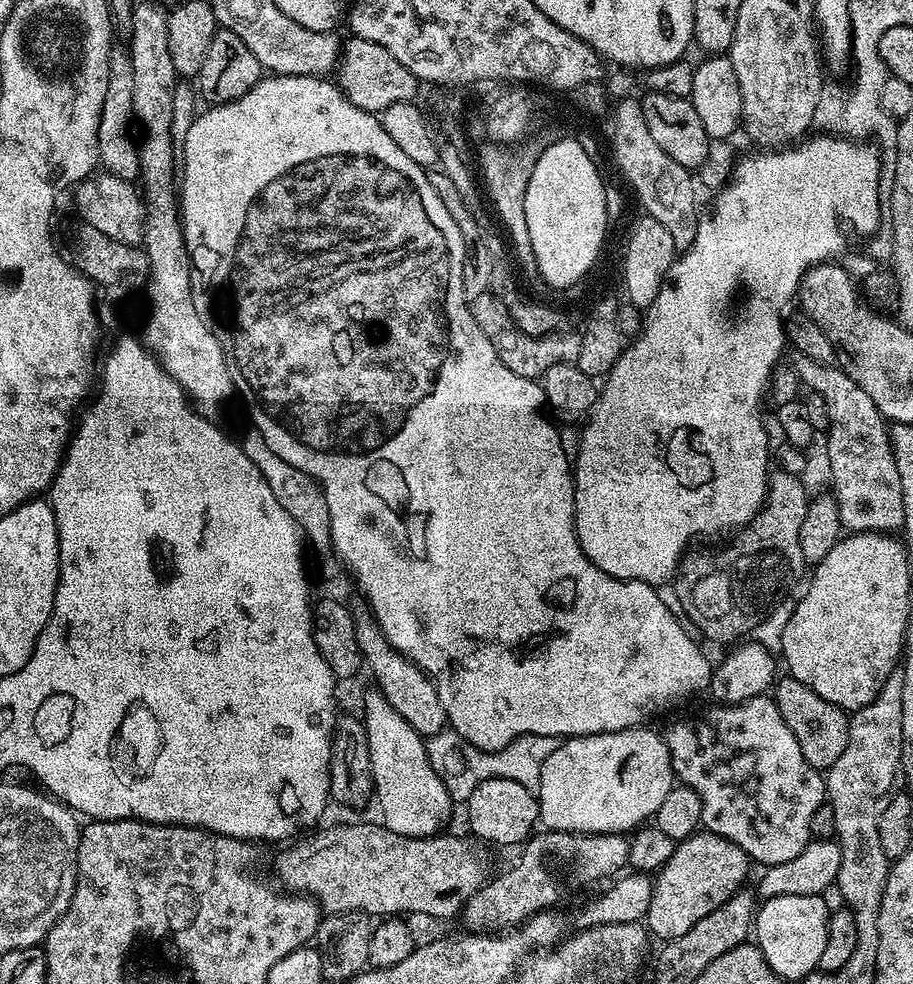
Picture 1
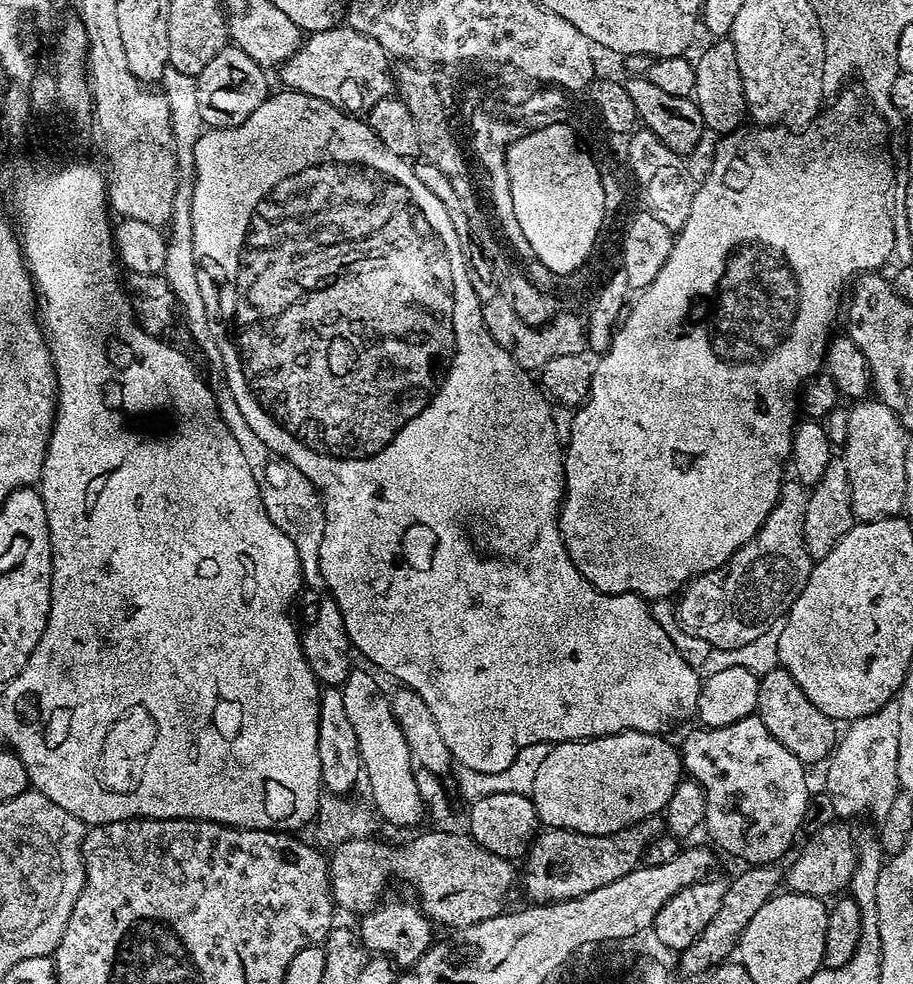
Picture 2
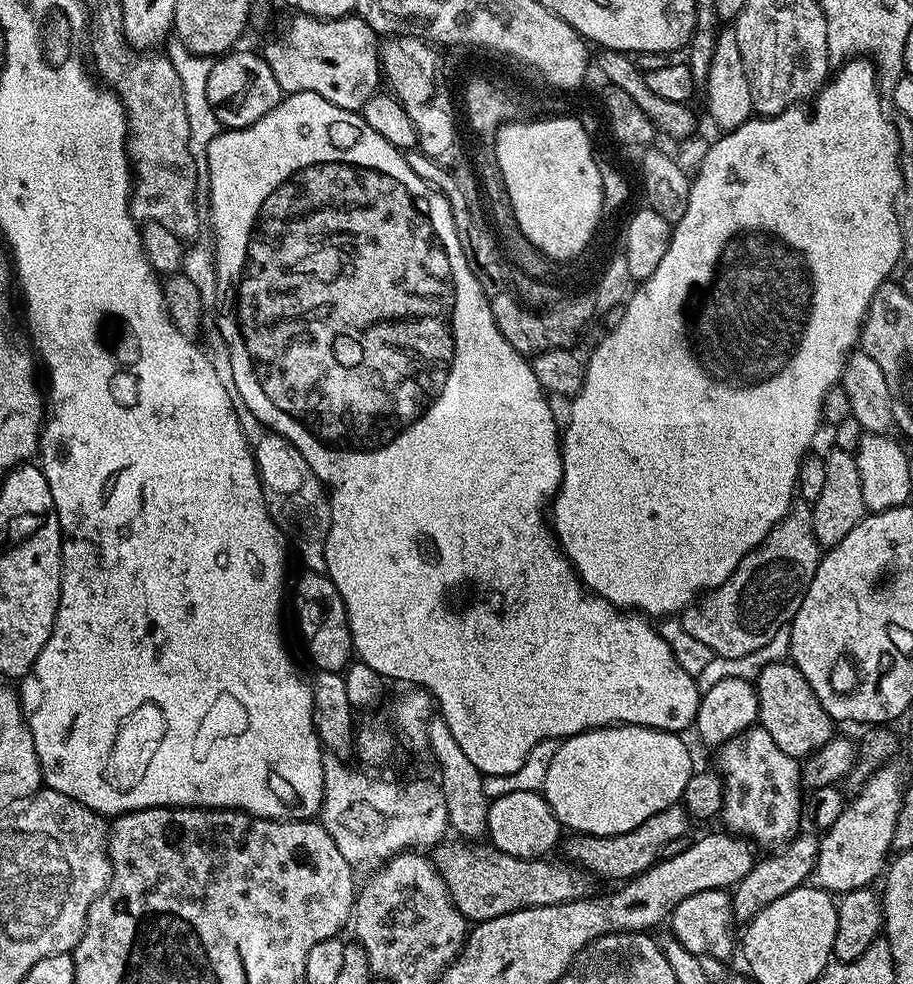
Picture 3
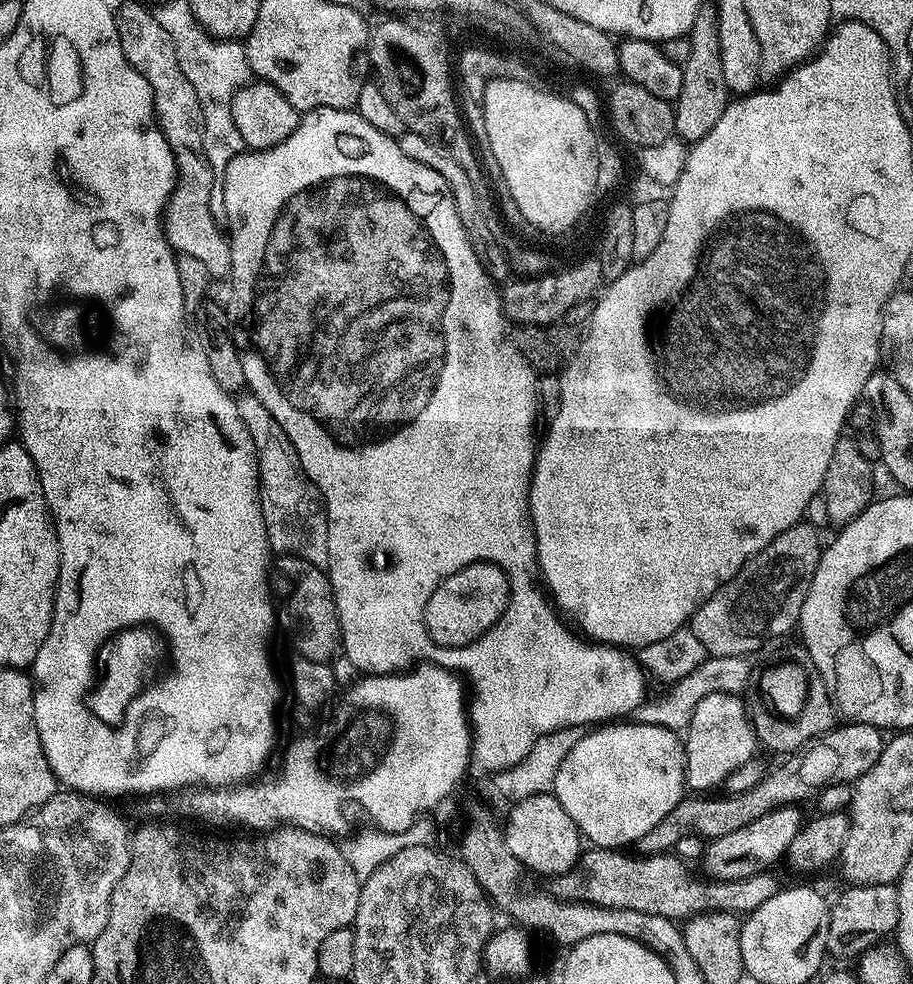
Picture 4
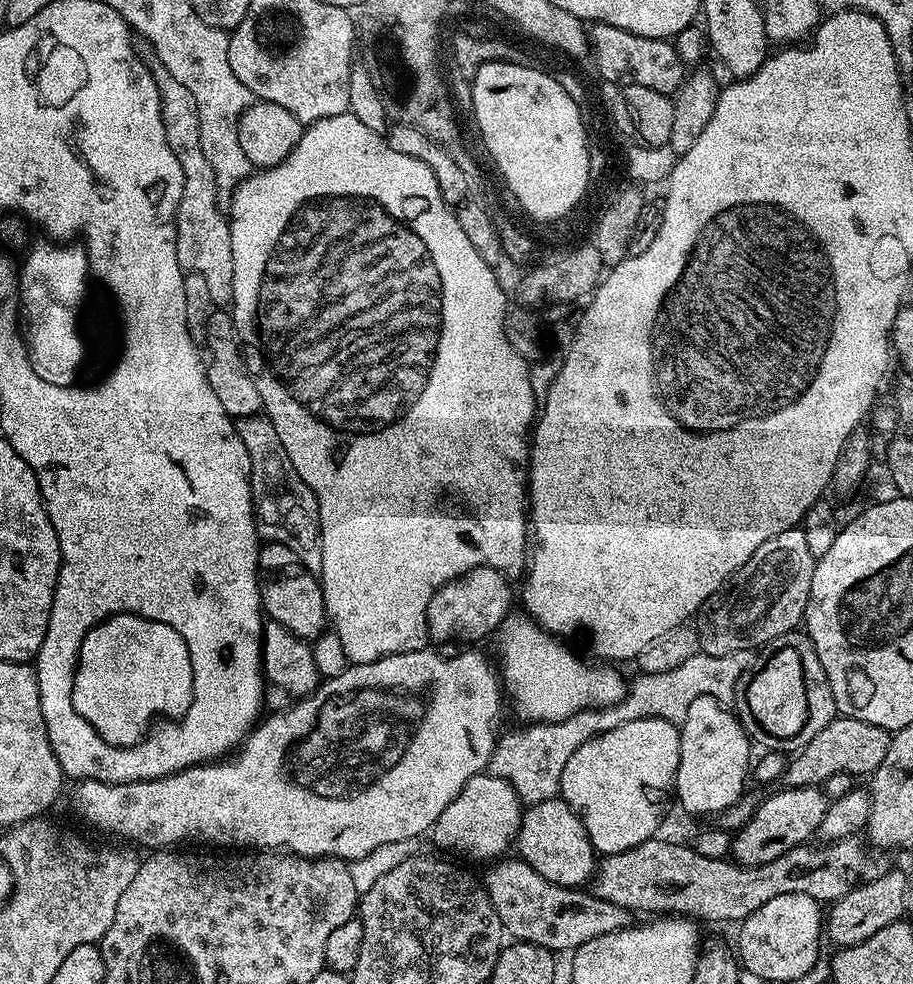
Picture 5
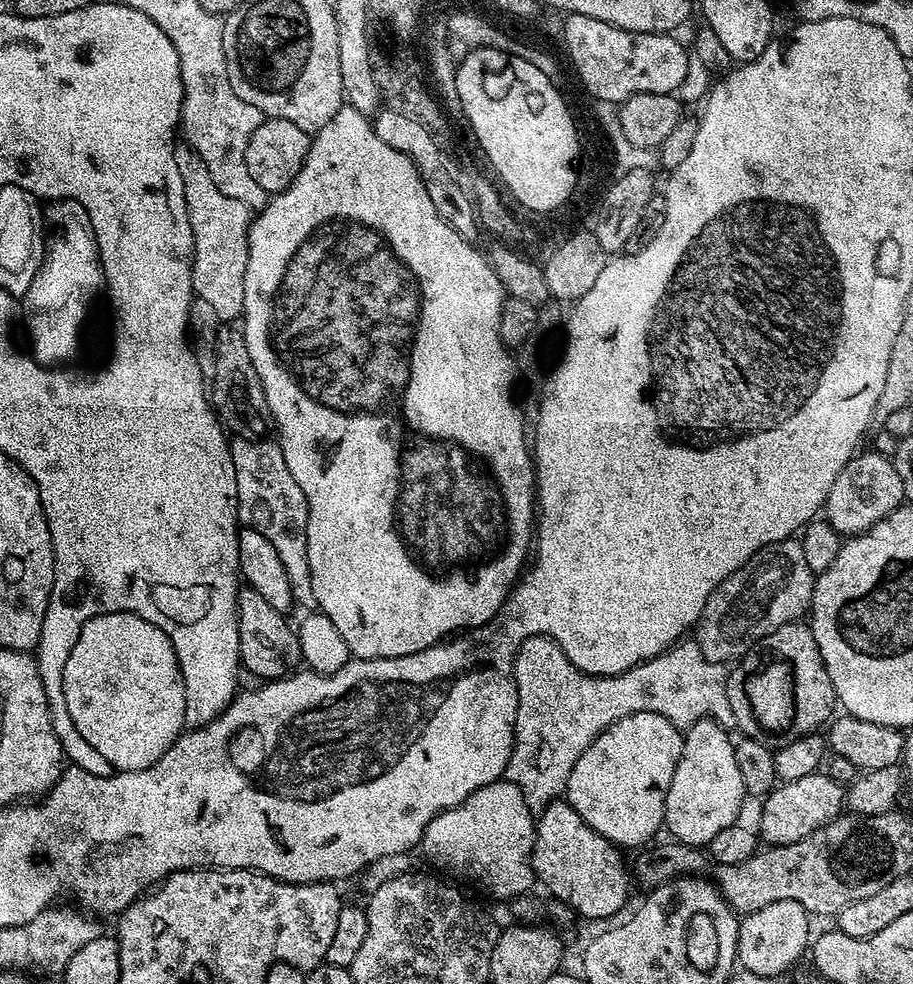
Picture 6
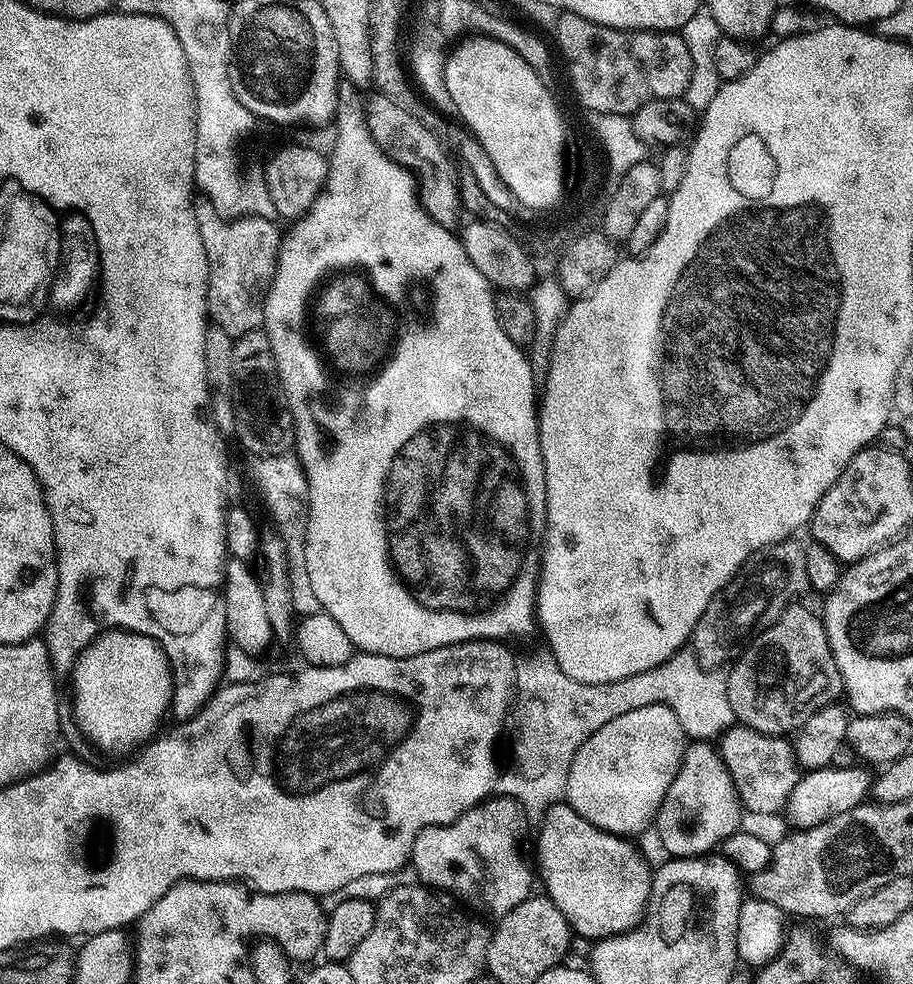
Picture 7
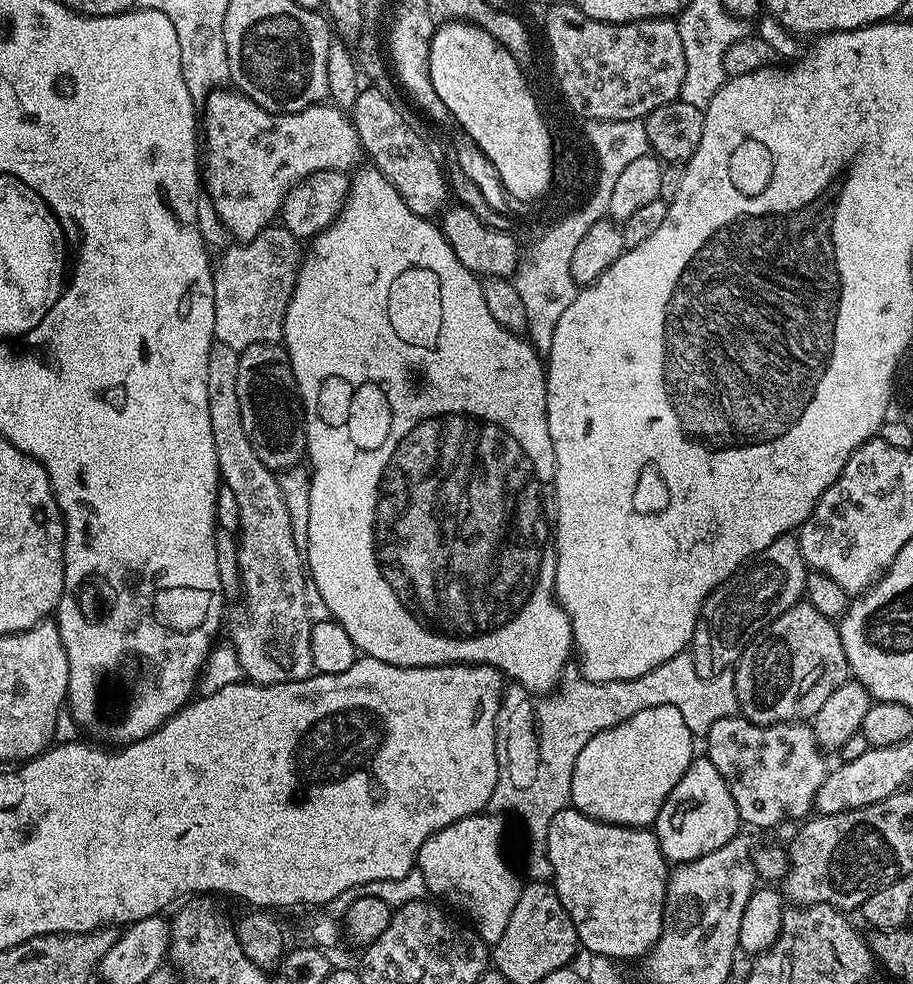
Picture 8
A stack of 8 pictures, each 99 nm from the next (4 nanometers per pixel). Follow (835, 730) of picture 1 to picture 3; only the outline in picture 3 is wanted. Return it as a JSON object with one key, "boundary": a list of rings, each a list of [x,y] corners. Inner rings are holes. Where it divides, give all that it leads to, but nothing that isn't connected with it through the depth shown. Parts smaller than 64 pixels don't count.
{"boundary":[[[791,662],[767,664],[756,675],[754,687],[758,700],[759,727],[764,728],[766,734],[770,734],[770,738],[774,738],[774,742],[778,742],[778,750],[797,758],[807,758],[813,752],[817,752],[828,740],[833,739],[834,732],[832,732],[832,727],[834,727],[834,721],[832,717],[826,714],[822,702],[818,702],[818,698],[810,690],[810,684],[806,682],[806,678],[802,678],[802,674],[797,670],[795,664]]]}

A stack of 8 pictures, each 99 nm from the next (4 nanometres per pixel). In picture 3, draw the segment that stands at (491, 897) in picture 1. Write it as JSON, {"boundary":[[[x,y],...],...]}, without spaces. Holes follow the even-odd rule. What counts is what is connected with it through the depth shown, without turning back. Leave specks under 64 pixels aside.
{"boundary":[[[673,806],[646,818],[646,822],[642,822],[642,826],[634,826],[634,830],[626,830],[626,834],[577,835],[572,838],[576,840],[572,840],[568,844],[569,857],[567,856],[567,859],[574,862],[575,867],[593,877],[596,875],[601,876],[604,880],[616,880],[612,882],[627,882],[660,860],[662,846],[666,846],[666,842],[683,841],[684,835],[688,832],[688,824],[690,825],[690,817],[683,807]]]}

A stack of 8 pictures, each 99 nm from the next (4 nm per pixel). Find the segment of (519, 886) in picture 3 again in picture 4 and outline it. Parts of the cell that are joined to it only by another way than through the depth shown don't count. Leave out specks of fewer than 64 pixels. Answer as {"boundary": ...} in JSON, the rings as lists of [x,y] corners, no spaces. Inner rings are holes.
{"boundary":[[[595,846],[581,851],[575,866],[551,881],[551,895],[570,904],[642,910],[646,914],[662,914],[662,918],[684,922],[700,912],[747,914],[758,910],[766,898],[778,891],[778,883],[771,871],[759,872],[748,880],[719,880],[706,884],[694,876],[688,876],[687,866],[676,854],[648,854],[638,858],[624,854],[620,850]]]}

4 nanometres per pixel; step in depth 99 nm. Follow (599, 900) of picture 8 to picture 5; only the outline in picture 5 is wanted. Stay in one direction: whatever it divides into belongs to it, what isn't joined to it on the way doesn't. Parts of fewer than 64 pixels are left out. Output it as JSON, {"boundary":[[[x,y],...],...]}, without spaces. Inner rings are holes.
{"boundary":[[[563,798],[538,802],[525,807],[514,843],[519,859],[524,860],[552,884],[580,888],[593,879],[598,856],[576,811]]]}

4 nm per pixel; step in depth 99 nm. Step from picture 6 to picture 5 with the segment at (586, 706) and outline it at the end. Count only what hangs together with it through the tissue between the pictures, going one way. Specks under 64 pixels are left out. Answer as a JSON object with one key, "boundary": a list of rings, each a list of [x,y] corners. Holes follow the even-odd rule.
{"boundary":[[[738,650],[729,656],[695,655],[686,657],[673,668],[642,673],[633,684],[631,681],[627,685],[621,700],[617,704],[611,704],[609,708],[588,708],[553,724],[536,722],[531,726],[524,726],[521,732],[501,735],[497,739],[487,771],[508,782],[525,805],[555,800],[560,796],[562,770],[566,770],[566,762],[570,762],[570,757],[574,750],[578,750],[578,746],[610,730],[618,730],[618,726],[626,726],[626,722],[683,721],[694,698],[713,696],[720,704],[731,705],[736,698],[736,684],[757,658],[757,653],[753,650]]]}

